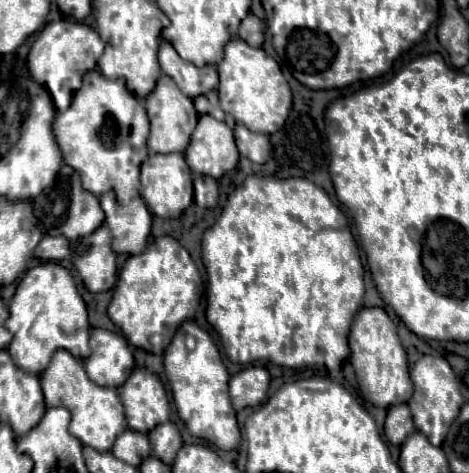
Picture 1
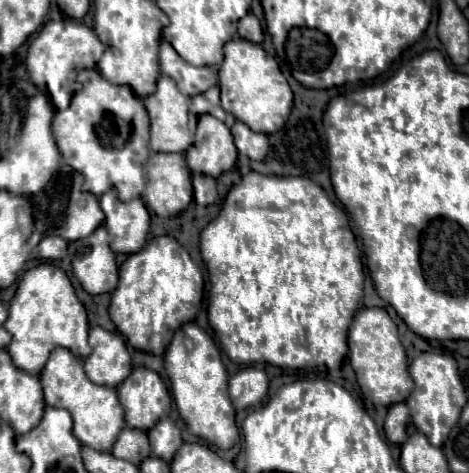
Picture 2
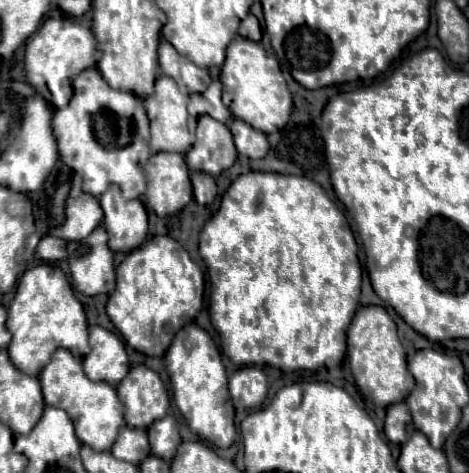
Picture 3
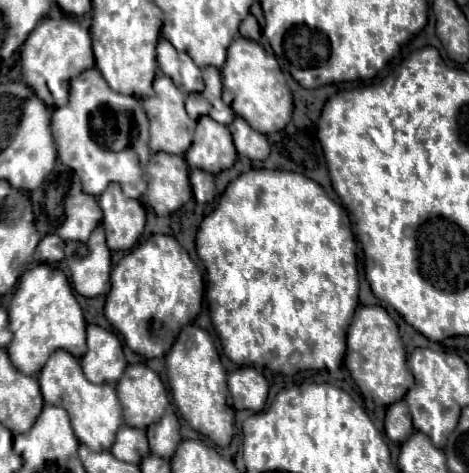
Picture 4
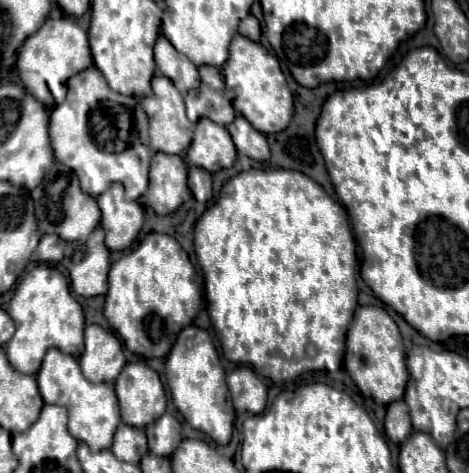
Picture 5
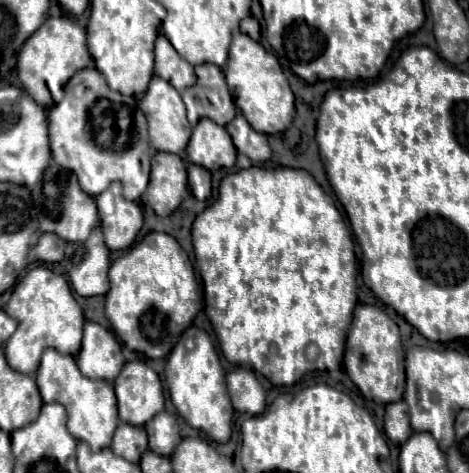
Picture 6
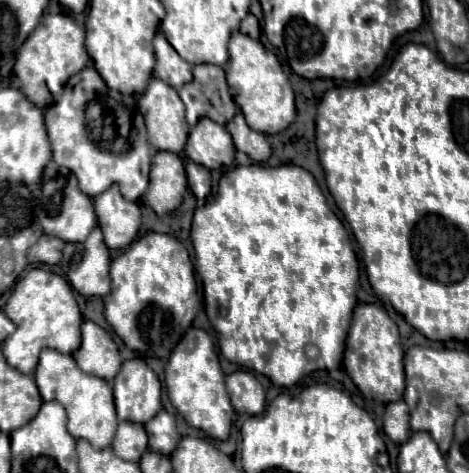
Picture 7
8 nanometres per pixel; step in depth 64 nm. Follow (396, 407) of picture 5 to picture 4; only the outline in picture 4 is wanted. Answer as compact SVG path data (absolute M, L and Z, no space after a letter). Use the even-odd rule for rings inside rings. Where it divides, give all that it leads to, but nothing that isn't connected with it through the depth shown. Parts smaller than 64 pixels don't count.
M404 400L388 406L384 421L384 432L388 439L392 442L398 442L398 444L404 442L414 432L412 418L410 418L410 412L408 412L408 406L406 406Z

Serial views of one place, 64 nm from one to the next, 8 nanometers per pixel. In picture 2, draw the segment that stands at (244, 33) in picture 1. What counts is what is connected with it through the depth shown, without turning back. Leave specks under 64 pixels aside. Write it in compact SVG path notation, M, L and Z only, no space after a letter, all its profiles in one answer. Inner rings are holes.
M248 14L240 24L238 24L238 34L242 38L248 38L248 40L262 40L262 36L258 36L262 32L262 26L258 22L258 18L254 14Z

